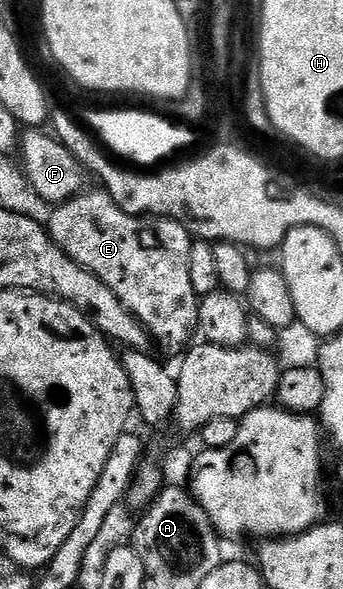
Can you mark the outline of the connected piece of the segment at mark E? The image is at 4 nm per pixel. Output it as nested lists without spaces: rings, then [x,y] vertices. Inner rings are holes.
[[[105,190],[90,191],[79,192],[51,211],[50,237],[66,256],[96,274],[124,302],[126,309],[150,331],[157,347],[159,344],[166,352],[181,353],[198,332],[200,298],[192,290],[188,271],[190,231],[169,216],[133,216],[120,210]]]

